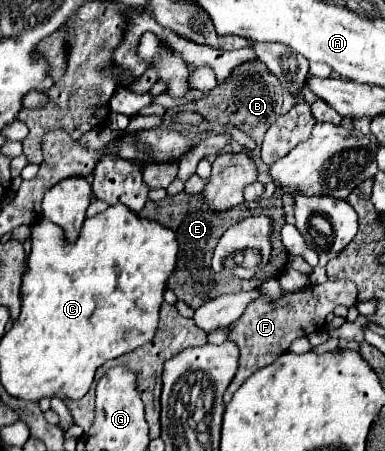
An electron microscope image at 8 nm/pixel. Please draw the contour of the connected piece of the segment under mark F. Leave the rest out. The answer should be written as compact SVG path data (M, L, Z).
M273 277L273 279L263 281L259 285L259 291L261 291L261 295L249 303L245 313L237 321L227 325L227 329L229 329L227 339L237 343L241 357L239 357L239 369L223 395L225 403L229 403L233 393L243 385L243 381L249 375L253 375L261 367L269 365L271 361L275 361L279 355L287 353L295 339L321 331L325 325L325 317L337 305L351 307L357 303L357 287L353 285L353 281L347 281L347 279L345 281L325 281L321 285L309 285L299 291L287 293L279 287L279 281Z

